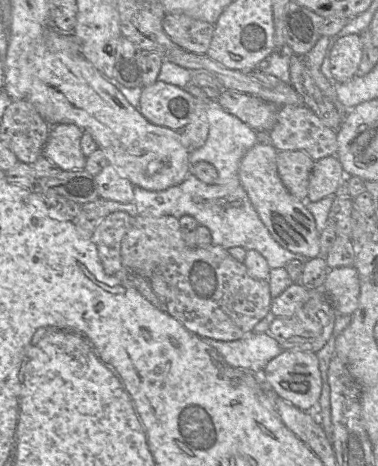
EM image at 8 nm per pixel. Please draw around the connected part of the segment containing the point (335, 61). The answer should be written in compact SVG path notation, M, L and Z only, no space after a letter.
M351 34L338 38L332 45L329 59L333 78L340 83L356 76L362 58L359 35Z

